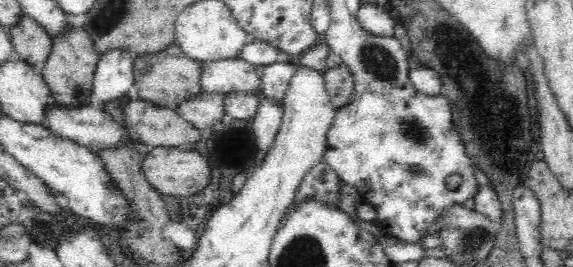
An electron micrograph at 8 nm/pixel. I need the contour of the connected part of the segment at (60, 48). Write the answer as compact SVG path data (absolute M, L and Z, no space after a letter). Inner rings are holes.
M69 26L61 38L52 40L53 48L39 71L50 90L51 100L61 108L83 108L91 104L91 92L97 64L100 56L95 52L91 37L83 27Z

